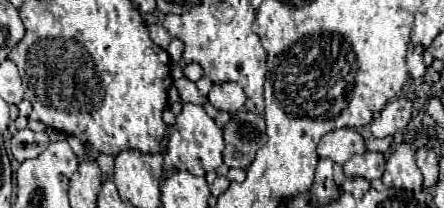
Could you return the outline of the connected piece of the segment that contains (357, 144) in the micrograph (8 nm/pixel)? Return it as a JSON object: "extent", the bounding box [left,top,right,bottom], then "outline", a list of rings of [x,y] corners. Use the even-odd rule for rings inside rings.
{"extent":[316,128,366,164],"outline":[[[340,128],[322,136],[322,140],[316,146],[316,152],[320,158],[330,158],[336,164],[344,164],[354,154],[366,152],[366,144],[354,128]]]}

